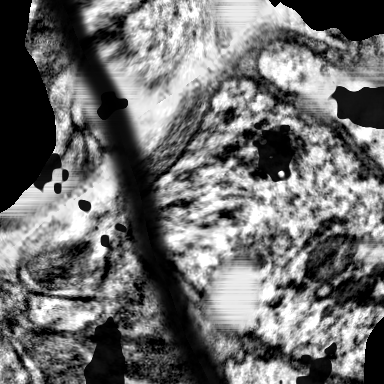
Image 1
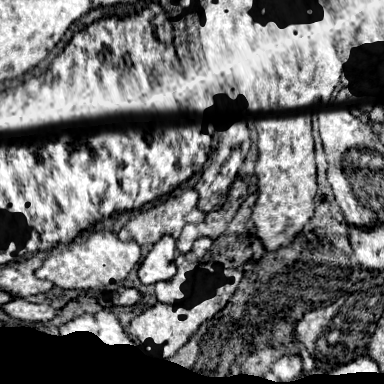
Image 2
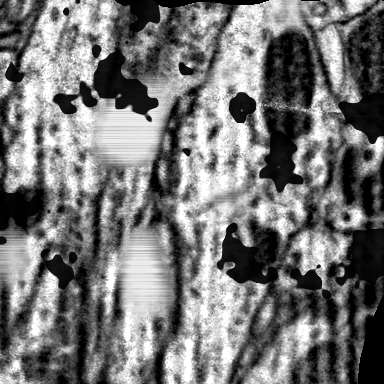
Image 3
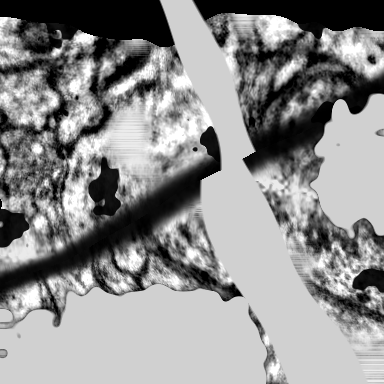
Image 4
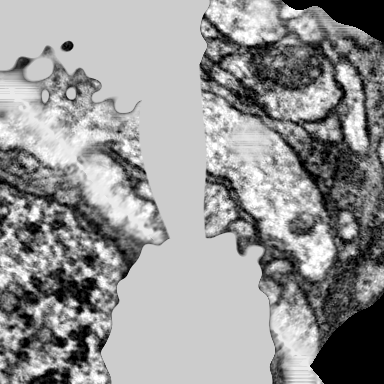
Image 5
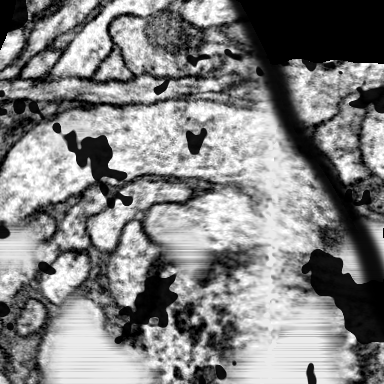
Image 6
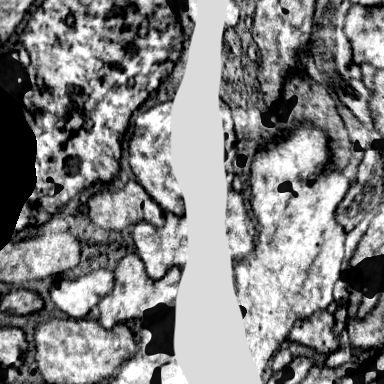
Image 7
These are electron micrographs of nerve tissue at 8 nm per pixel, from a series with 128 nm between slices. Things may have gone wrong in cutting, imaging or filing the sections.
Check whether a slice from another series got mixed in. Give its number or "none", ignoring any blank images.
3

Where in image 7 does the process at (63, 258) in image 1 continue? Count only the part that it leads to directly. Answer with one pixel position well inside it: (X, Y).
(375, 331)

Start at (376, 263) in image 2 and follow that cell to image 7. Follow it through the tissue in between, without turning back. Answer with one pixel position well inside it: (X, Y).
(320, 333)

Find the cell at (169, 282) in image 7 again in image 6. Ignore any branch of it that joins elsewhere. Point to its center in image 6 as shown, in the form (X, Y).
(70, 233)

